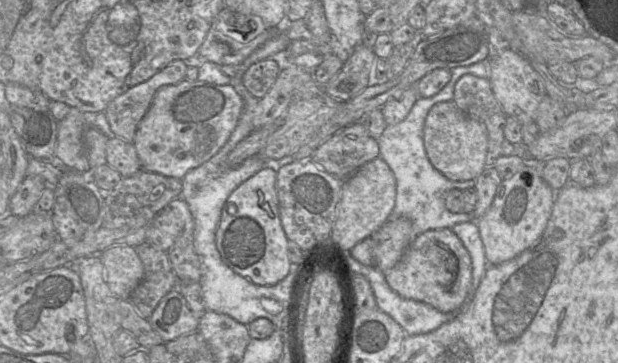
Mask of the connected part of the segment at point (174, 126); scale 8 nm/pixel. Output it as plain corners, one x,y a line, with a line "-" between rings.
183,79
177,84
160,87
134,138
142,169
182,179
189,170
210,160
224,146
243,107
243,99
231,83
219,85

